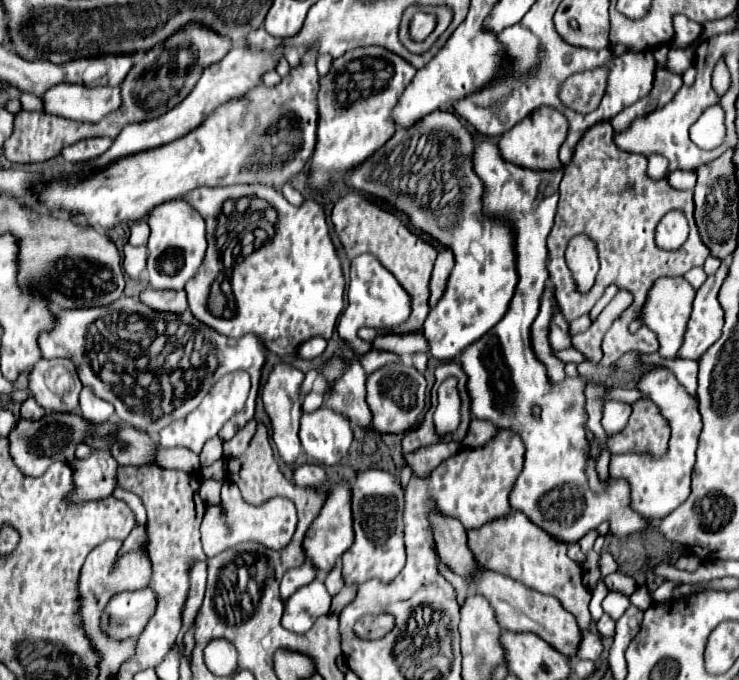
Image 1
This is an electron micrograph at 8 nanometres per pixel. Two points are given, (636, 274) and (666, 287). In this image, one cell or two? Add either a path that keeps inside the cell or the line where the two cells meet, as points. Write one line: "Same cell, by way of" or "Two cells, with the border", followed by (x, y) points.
Two cells, with the border (629, 331), (629, 325), (633, 321), (640, 319), (643, 307), (646, 305), (650, 290), (654, 287), (654, 284), (663, 277), (683, 277)

